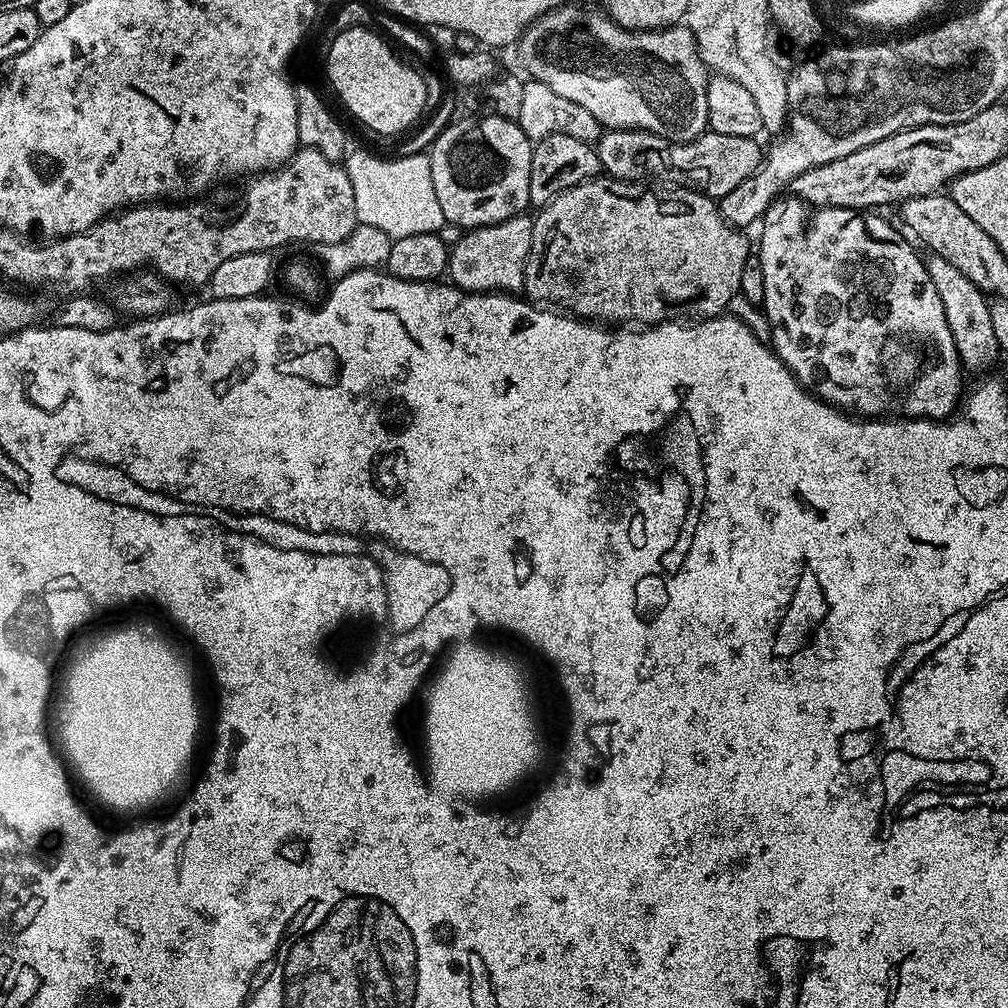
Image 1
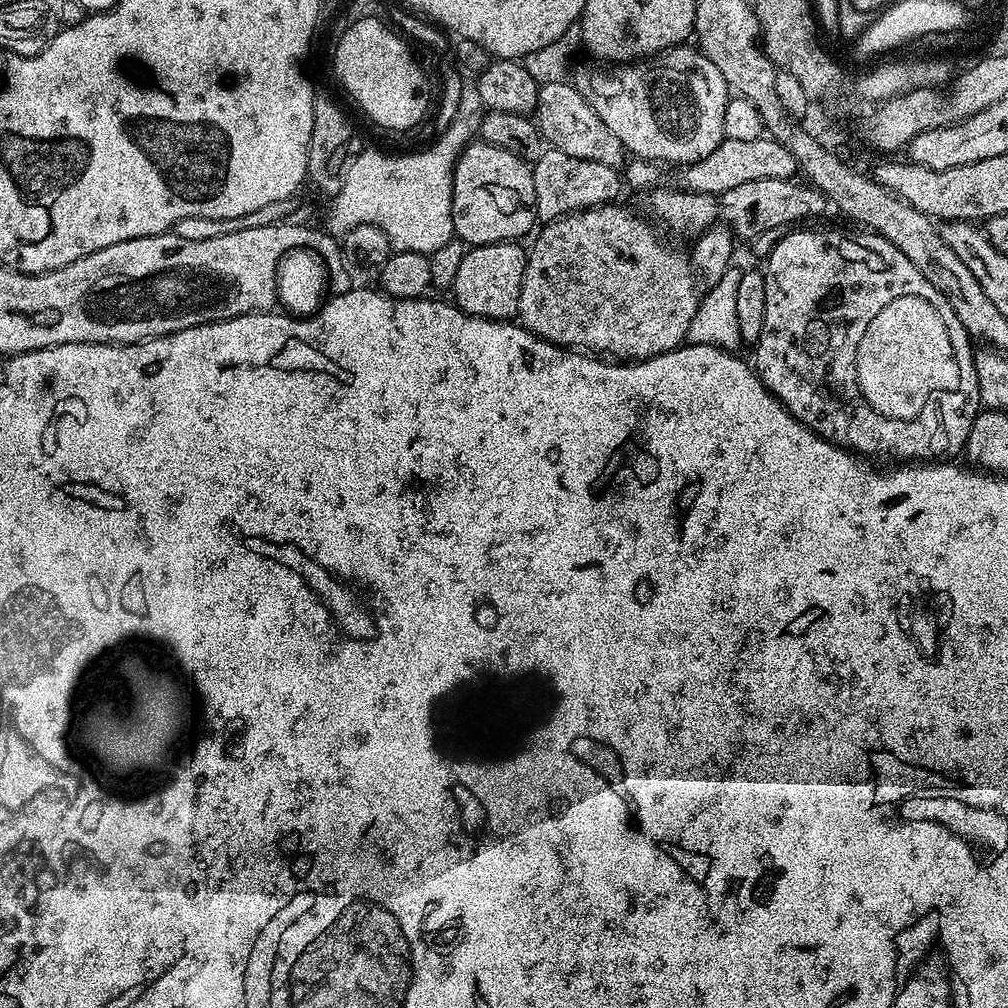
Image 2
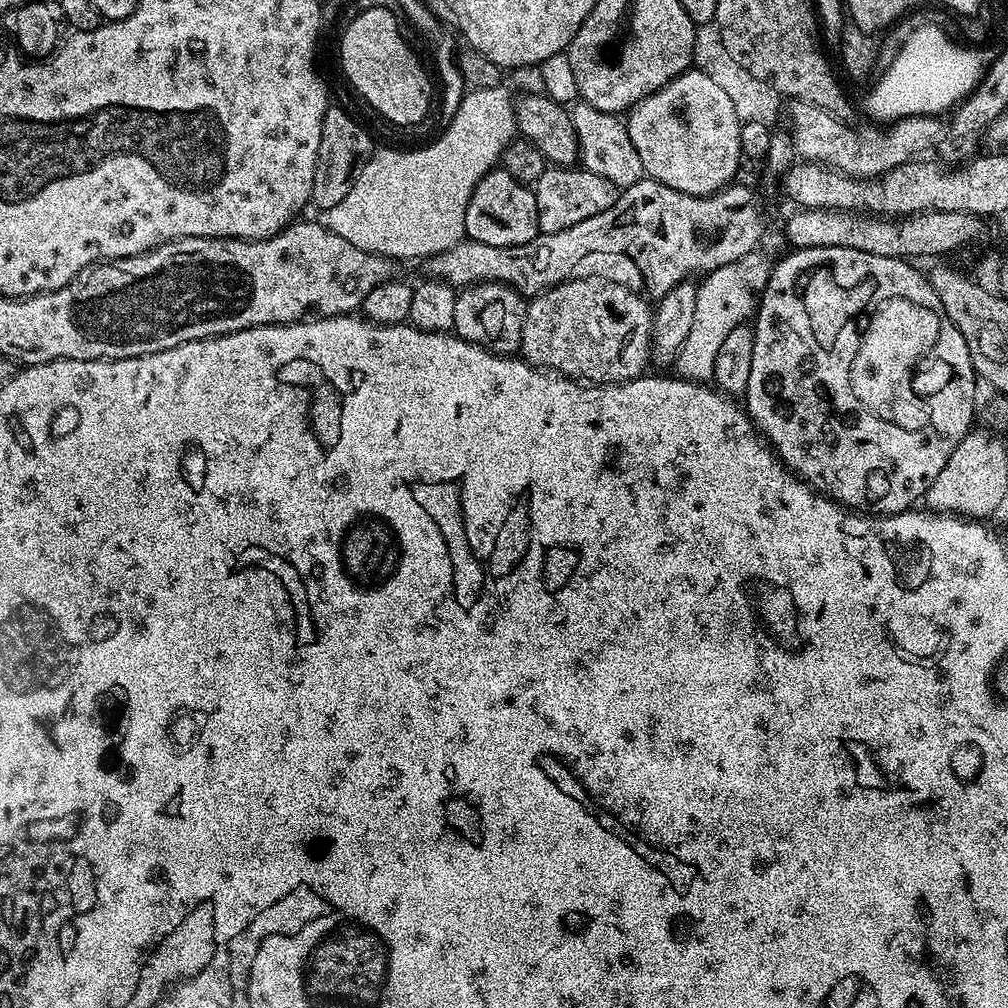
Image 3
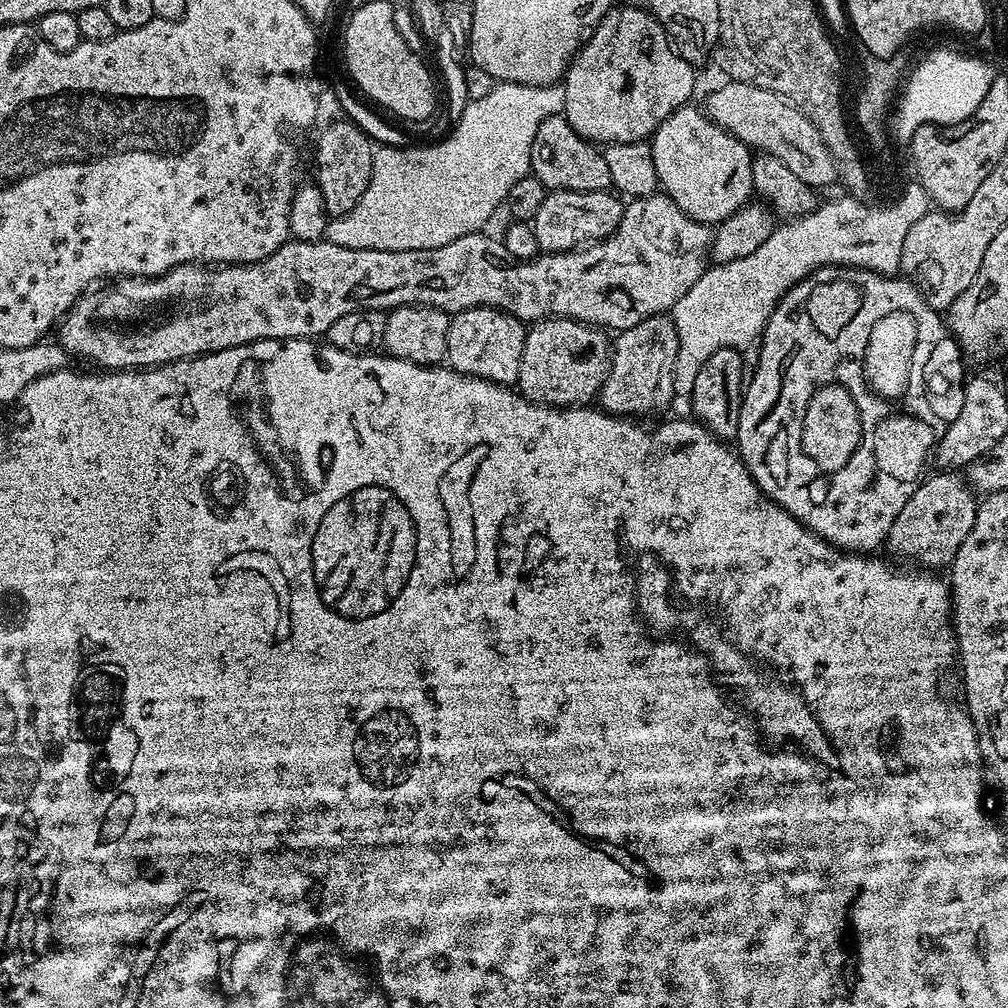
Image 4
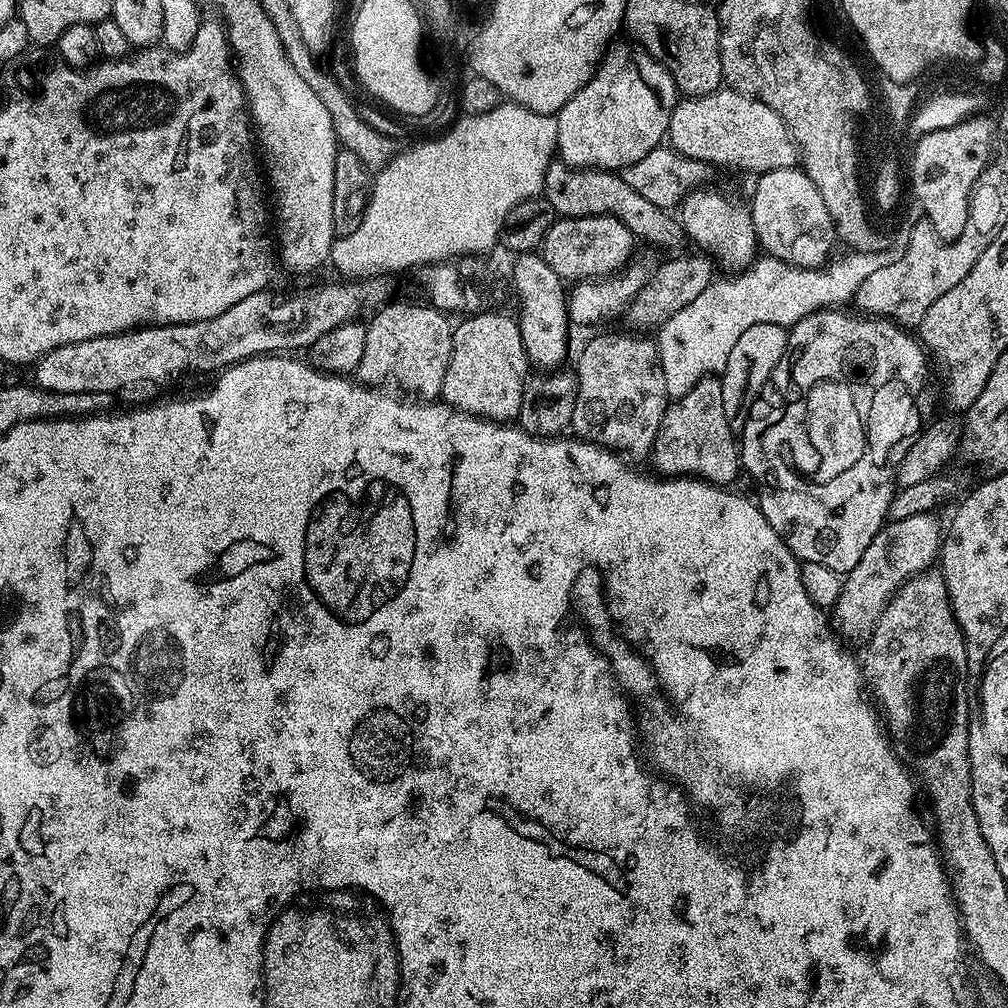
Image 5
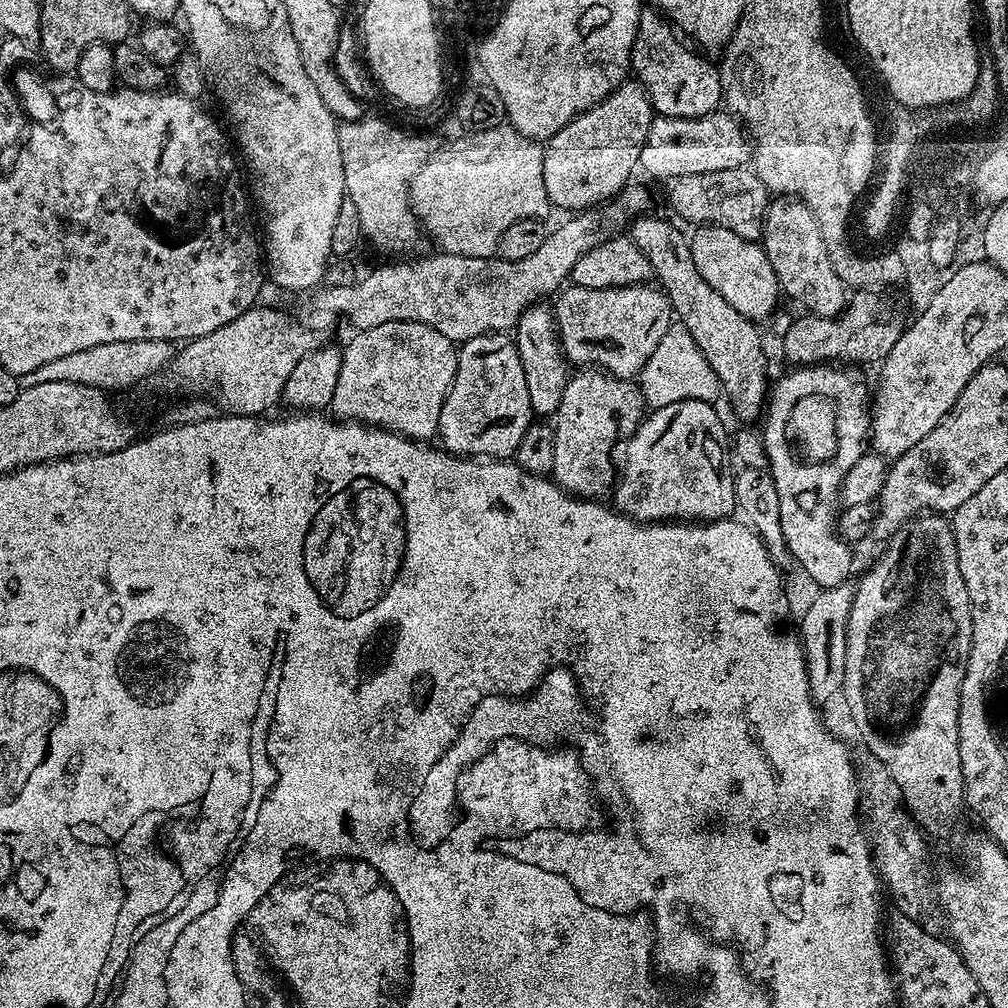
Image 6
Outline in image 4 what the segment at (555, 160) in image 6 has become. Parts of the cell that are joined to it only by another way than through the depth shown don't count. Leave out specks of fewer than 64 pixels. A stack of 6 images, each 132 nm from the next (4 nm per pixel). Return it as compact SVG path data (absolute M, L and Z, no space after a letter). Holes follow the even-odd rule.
M630 2L617 3L605 14L602 22L598 22L562 77L566 90L566 106L562 114L579 136L597 146L647 141L656 133L658 126L662 126L662 122L674 114L674 110L685 107L691 101L688 99L696 88L696 72L697 69L690 62L678 55L666 30L651 12L636 8Z

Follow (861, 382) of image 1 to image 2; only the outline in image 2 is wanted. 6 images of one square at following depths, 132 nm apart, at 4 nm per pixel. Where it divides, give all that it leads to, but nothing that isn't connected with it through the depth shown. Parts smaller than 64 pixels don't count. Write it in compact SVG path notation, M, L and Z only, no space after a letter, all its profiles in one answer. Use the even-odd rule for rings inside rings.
M788 230L783 233L783 236L773 250L766 257L768 265L762 268L764 277L766 278L766 310L764 311L764 321L762 322L762 334L760 339L754 345L756 351L756 364L754 360L754 371L760 377L760 381L766 385L769 392L776 396L784 404L786 411L791 414L798 422L806 425L811 432L816 432L822 439L828 440L831 444L837 444L839 448L847 448L853 454L859 454L864 458L873 458L872 456L897 456L897 461L900 462L944 462L949 458L956 458L956 456L965 451L968 435L972 429L972 423L976 417L977 412L981 411L982 405L980 403L980 395L978 394L978 378L974 370L974 362L972 357L974 355L974 344L968 335L968 331L962 326L962 322L958 322L958 318L954 317L954 328L956 328L956 344L954 344L954 354L956 354L956 364L958 364L958 384L952 384L954 388L944 388L942 392L934 392L928 400L926 406L920 406L920 420L914 424L902 424L900 420L894 418L886 418L880 416L878 412L870 410L864 406L864 402L858 398L856 388L854 388L854 376L852 376L852 360L856 354L856 348L860 344L860 338L866 330L866 326L870 324L870 316L876 314L876 310L882 304L892 302L898 294L910 298L912 294L918 294L920 298L924 298L926 302L936 300L938 306L942 310L950 310L950 302L946 302L946 298L942 298L942 294L938 294L938 290L934 290L934 286L930 286L930 282L926 282L926 278L922 278L922 274L918 274L918 269L915 268L914 262L910 262L910 258L906 258L906 254L902 254L902 250L898 250L898 246L894 246L886 238L876 235L871 230L852 230L856 232L792 232L796 230Z

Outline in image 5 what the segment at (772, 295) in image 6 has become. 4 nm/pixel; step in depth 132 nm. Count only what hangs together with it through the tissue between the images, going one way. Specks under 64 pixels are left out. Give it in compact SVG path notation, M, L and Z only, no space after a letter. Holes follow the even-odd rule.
M705 186L689 192L678 205L678 219L685 237L693 240L701 253L711 256L721 269L728 268L724 270L739 274L758 256L752 213L747 203L739 204L734 197L712 187Z

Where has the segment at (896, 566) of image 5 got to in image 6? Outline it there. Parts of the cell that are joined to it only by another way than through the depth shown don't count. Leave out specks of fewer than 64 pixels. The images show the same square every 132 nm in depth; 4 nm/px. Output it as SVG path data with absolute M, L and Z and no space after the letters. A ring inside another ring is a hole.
M851 583L825 588L810 605L810 610L799 617L798 635L804 647L806 670L812 698L817 705L824 706L827 700L841 695L846 674L846 638L848 637L848 619L850 606L854 602L855 591Z

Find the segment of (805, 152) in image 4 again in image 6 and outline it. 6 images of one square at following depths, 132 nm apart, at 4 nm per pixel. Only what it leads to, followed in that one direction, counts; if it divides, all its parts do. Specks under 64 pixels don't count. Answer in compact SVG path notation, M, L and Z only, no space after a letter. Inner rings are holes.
M724 110L702 118L670 118L657 115L642 146L639 167L648 176L667 182L690 174L710 174L714 170L743 168L752 159L750 137L741 121Z

